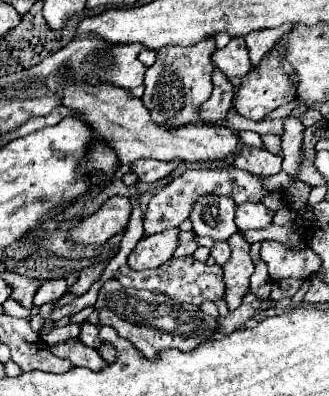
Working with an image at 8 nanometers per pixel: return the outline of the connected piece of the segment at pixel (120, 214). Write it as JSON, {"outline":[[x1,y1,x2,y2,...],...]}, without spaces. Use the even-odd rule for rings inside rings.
{"outline":[[108,198,92,216,72,222,68,238,74,244,104,244,128,226,132,206,128,198]]}

